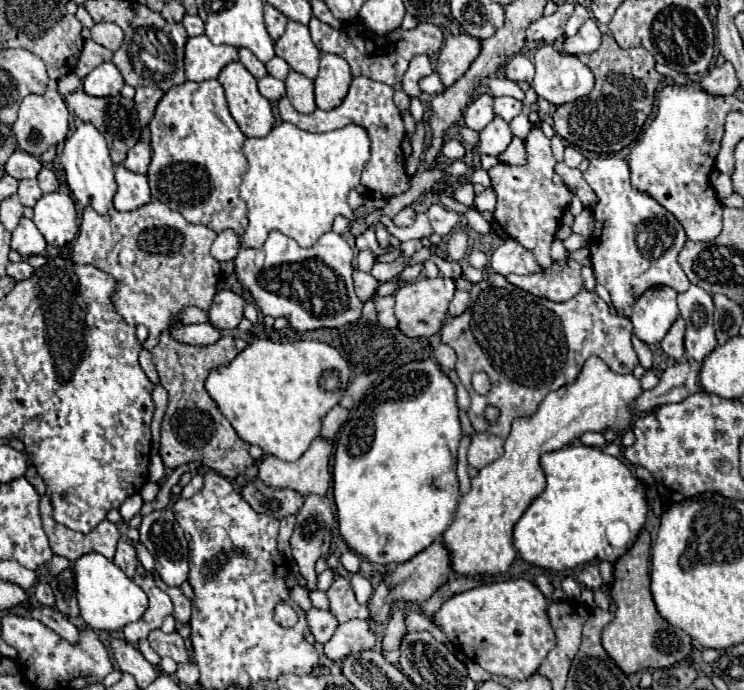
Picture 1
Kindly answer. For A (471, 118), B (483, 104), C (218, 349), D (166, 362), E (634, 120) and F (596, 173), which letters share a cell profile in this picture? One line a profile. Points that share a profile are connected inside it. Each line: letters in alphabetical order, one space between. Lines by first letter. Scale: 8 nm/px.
A B
C D
E
F

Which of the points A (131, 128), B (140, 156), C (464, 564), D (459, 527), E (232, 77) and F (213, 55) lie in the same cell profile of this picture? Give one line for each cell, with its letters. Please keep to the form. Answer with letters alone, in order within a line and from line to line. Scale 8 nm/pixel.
A
B
C D
E
F

